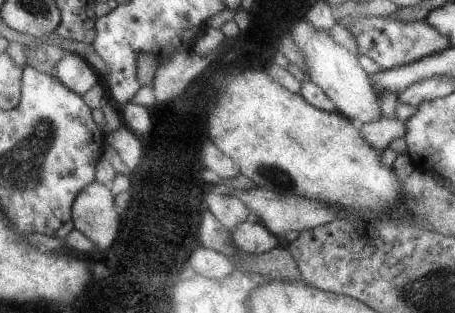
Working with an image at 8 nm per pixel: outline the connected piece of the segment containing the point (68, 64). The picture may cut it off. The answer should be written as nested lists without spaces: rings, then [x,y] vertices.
[[[66,52],[65,58],[57,64],[55,76],[83,96],[93,90],[102,77],[88,60],[73,52]]]

